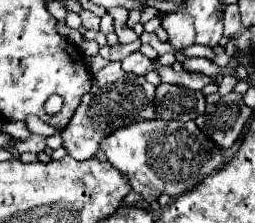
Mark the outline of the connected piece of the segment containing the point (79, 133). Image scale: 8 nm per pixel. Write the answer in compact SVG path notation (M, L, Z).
M109 62L105 68L93 74L91 90L83 96L77 112L73 114L73 120L63 128L61 132L63 148L75 160L89 160L99 150L99 142L113 130L139 120L157 118L153 96L155 96L155 86L149 84L143 76L133 76L123 72L121 62Z

